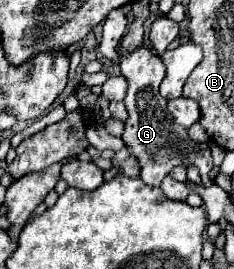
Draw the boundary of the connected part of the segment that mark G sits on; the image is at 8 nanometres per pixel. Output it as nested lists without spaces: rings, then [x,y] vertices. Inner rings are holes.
[[[141,45],[131,51],[117,47],[117,55],[119,55],[121,73],[129,81],[129,89],[125,95],[129,119],[125,123],[123,141],[131,149],[131,155],[135,155],[139,159],[141,179],[147,185],[159,185],[175,165],[185,165],[185,167],[195,165],[201,173],[203,185],[211,187],[213,185],[209,181],[209,171],[213,169],[211,151],[209,149],[205,153],[195,151],[195,141],[191,141],[187,137],[187,131],[171,119],[171,113],[167,111],[167,99],[159,95],[159,85],[165,77],[163,59],[159,59],[159,55],[155,55],[149,45]]]

